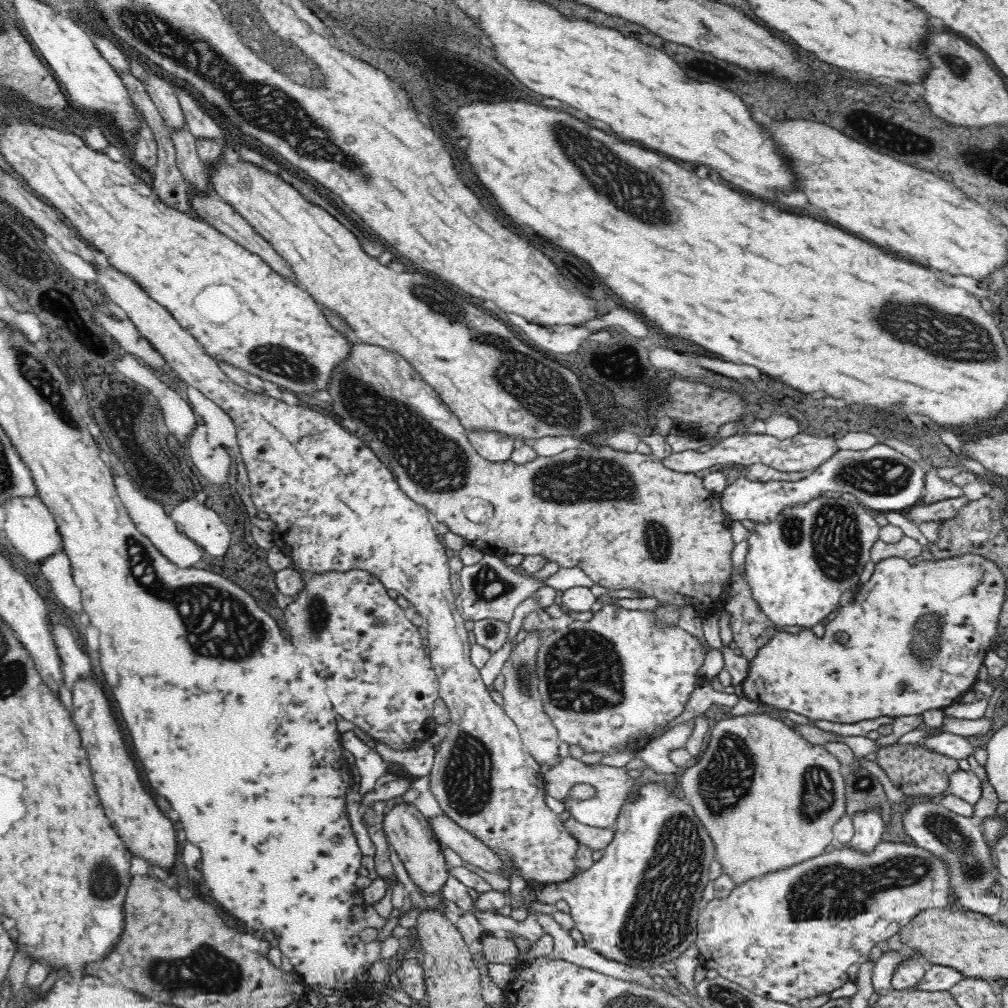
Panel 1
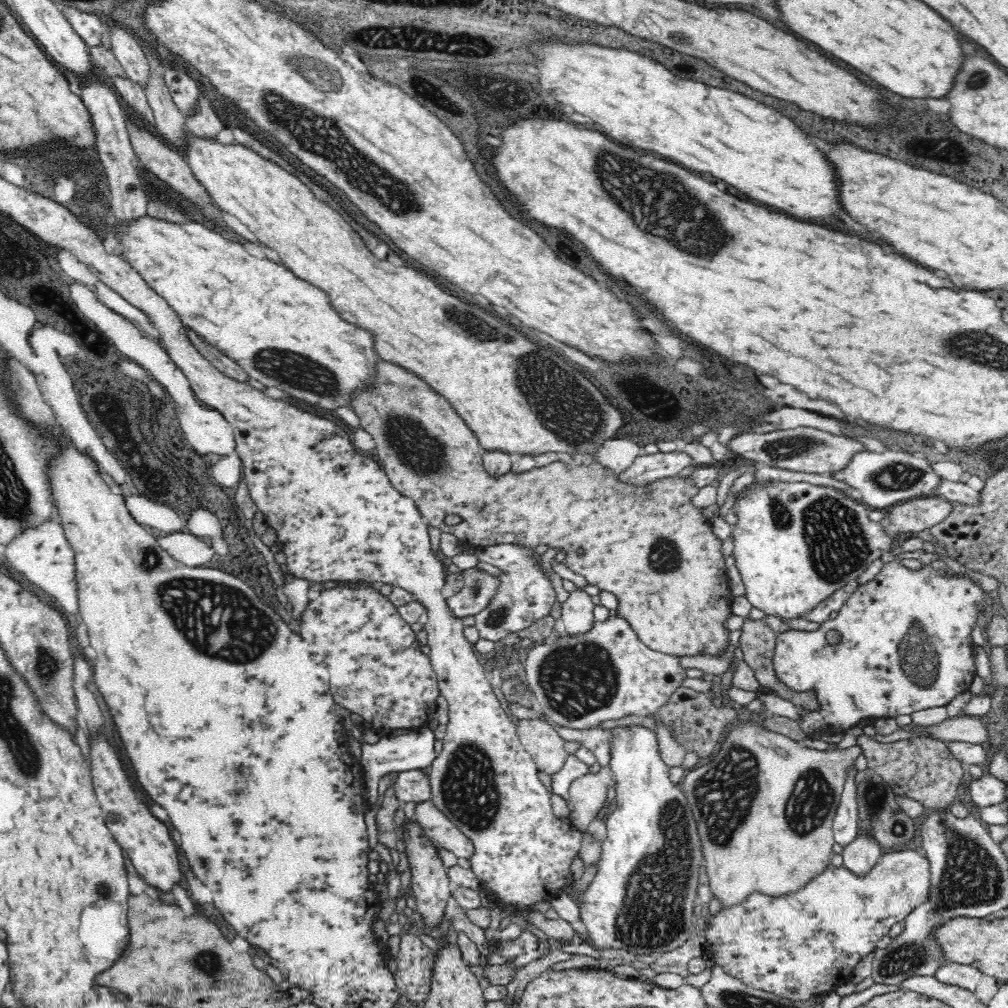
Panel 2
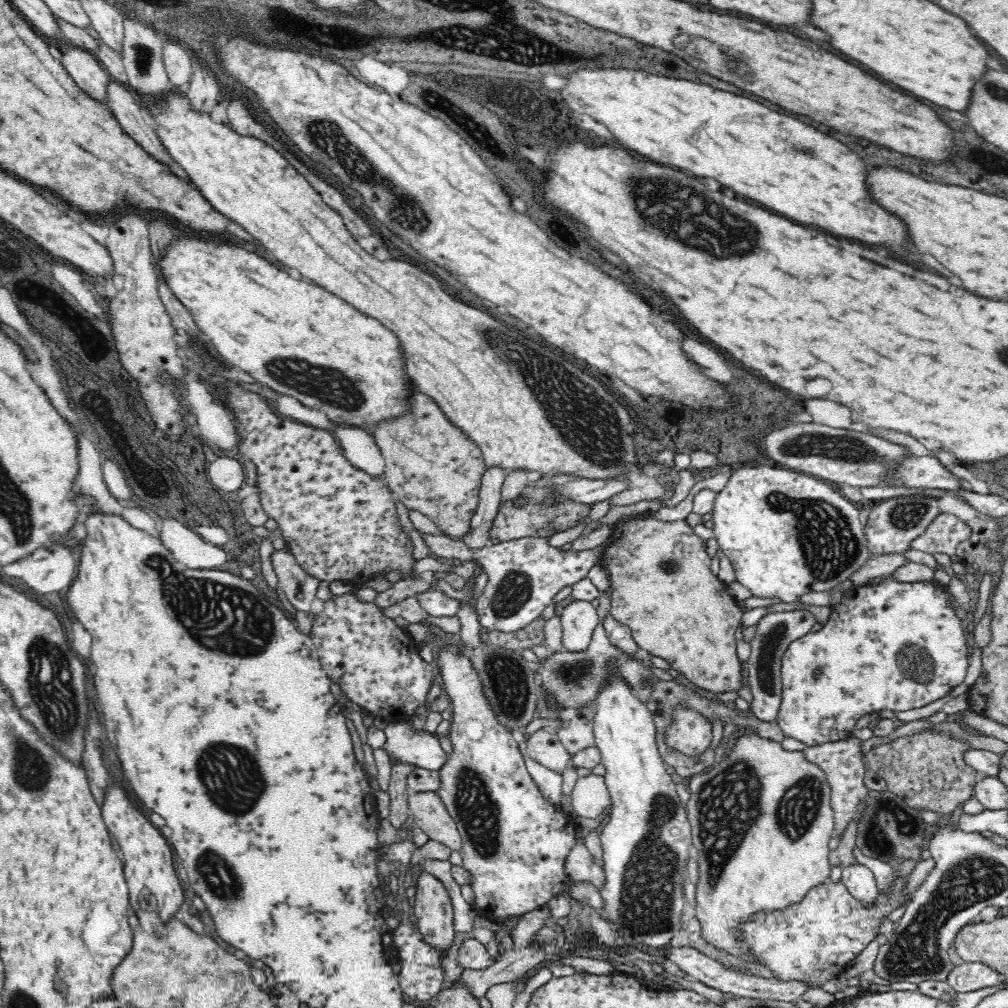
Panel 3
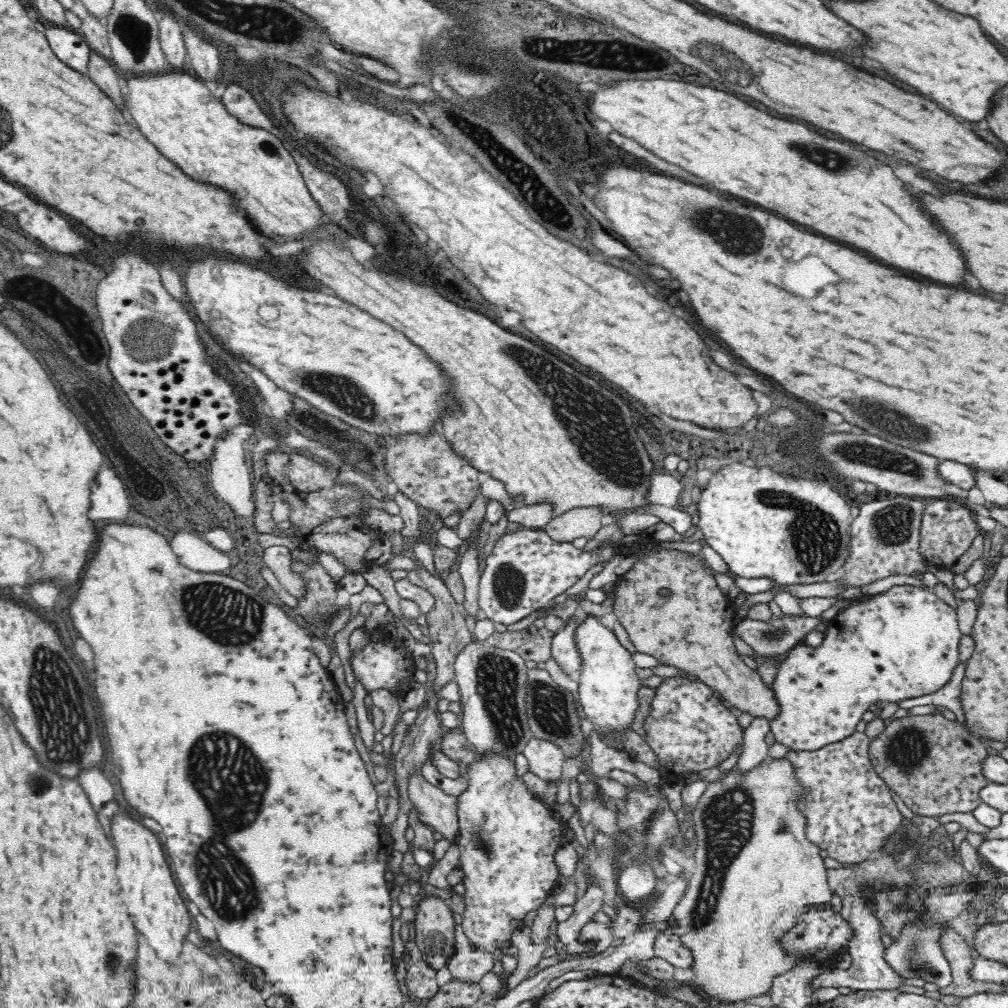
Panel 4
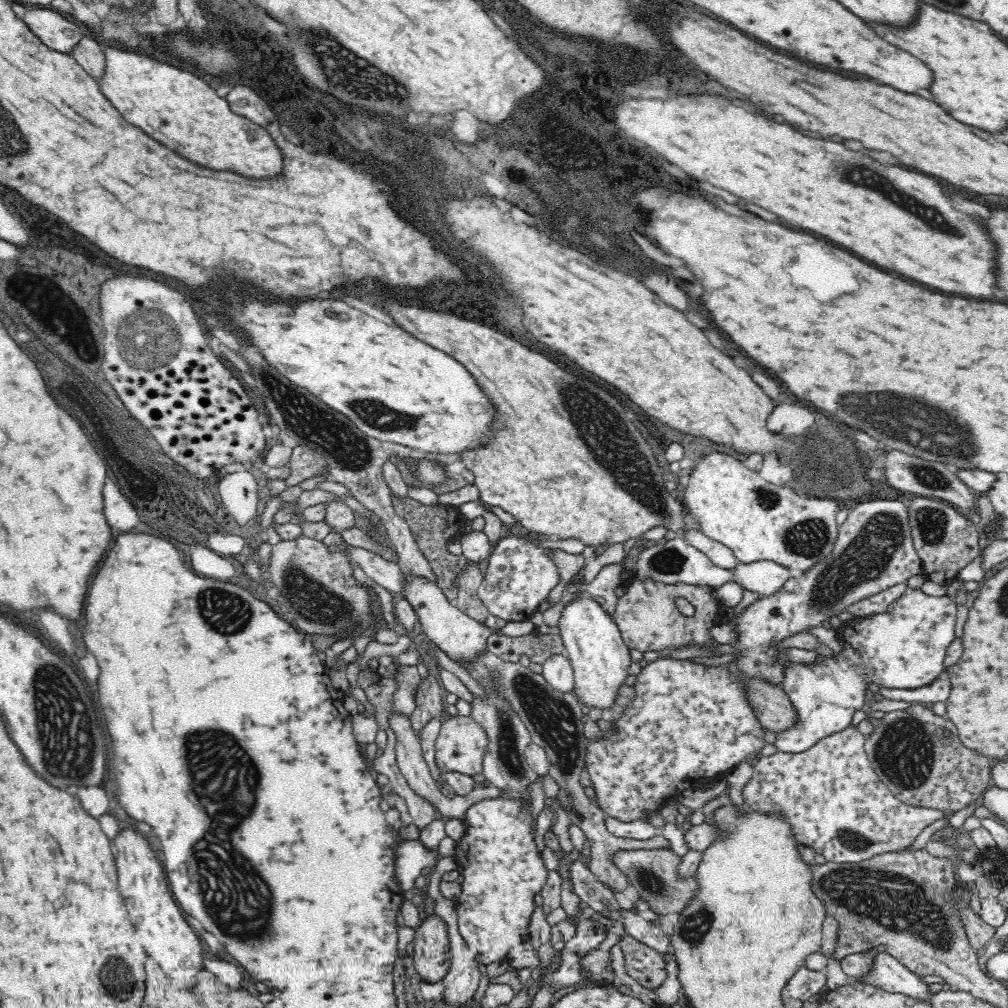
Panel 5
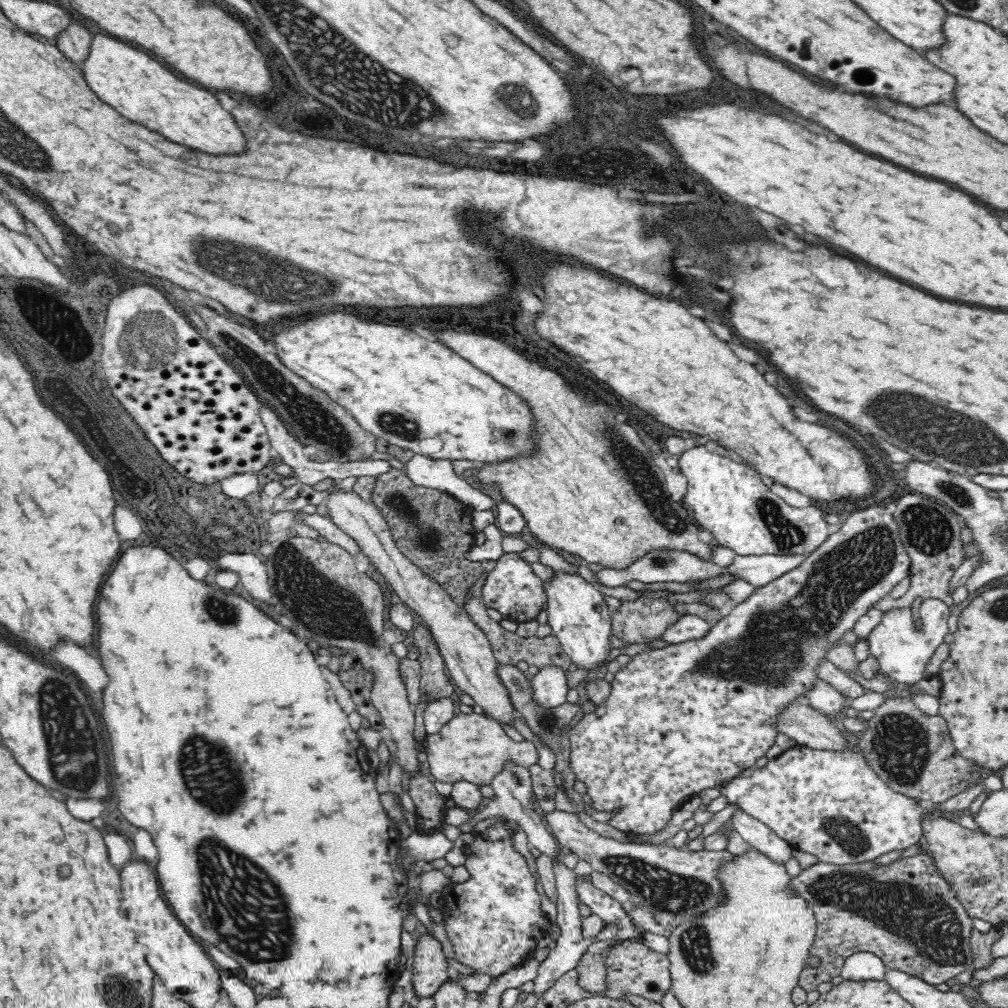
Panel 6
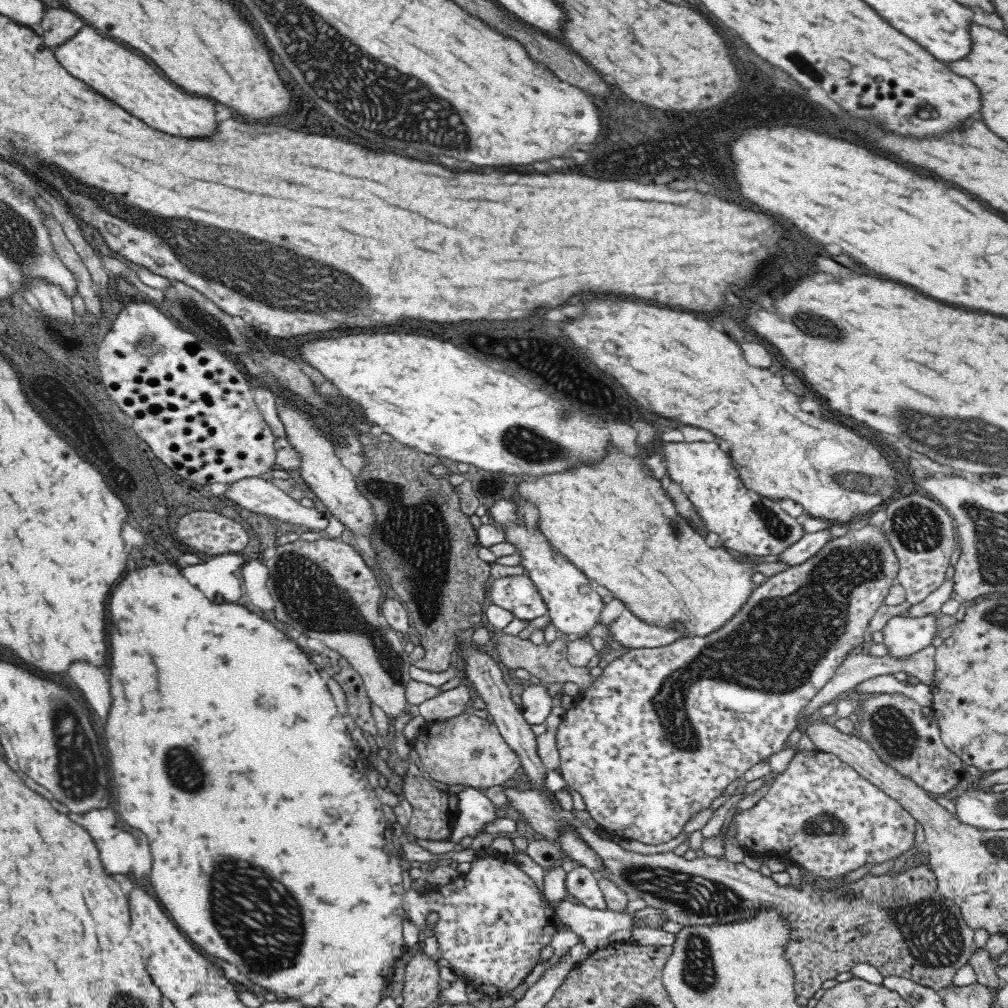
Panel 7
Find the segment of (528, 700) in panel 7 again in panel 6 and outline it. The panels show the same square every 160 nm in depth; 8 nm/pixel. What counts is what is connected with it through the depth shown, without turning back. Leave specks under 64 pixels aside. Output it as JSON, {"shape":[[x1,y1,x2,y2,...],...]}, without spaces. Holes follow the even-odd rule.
{"shape":[[547,666,531,677,532,701,538,707,554,708,566,702,566,674,560,667]]}

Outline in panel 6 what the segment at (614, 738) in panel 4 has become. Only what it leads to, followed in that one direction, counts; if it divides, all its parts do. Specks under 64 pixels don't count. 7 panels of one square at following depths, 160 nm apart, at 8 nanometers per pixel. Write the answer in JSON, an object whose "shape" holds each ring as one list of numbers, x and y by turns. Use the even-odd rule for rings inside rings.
{"shape":[[551,568,552,577,549,581,544,581,546,585,545,594,548,598,546,602,547,619,554,632,552,633,562,645,564,652,572,658,574,664,578,664,580,668,588,668,588,670,598,670,600,668,600,660,606,660,610,654,610,614,608,613,609,606,606,604,605,596,594,589,594,586,587,582,578,572,566,572]]}

